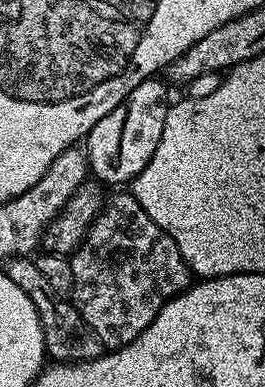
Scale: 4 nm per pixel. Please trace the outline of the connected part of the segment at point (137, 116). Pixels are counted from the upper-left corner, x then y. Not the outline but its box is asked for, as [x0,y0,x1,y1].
[83,76,171,183]

